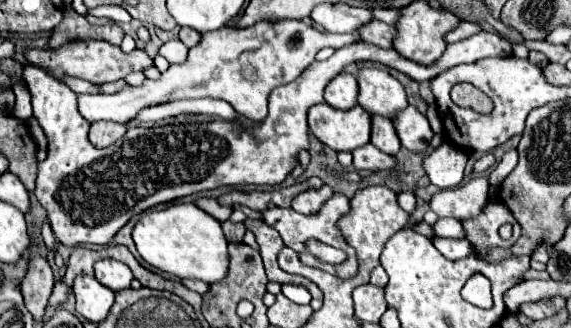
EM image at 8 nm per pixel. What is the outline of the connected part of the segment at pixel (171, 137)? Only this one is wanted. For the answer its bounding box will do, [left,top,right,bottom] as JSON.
[24,31,512,247]

